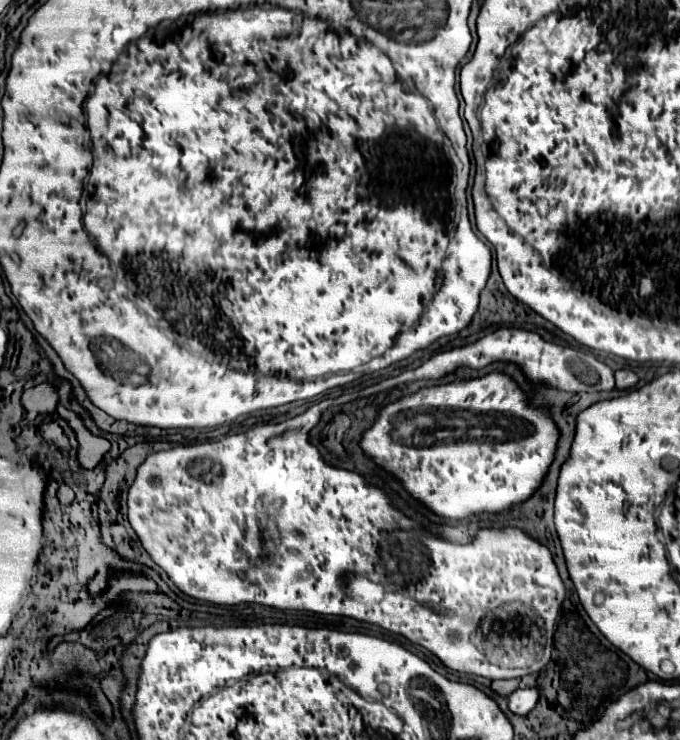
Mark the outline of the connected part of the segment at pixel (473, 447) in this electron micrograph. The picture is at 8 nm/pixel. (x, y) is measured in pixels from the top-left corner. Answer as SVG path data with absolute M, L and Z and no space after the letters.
M490 373L482 379L472 379L472 381L460 381L460 383L448 383L448 385L442 385L442 387L432 387L432 389L422 389L420 393L416 395L410 395L410 397L404 397L400 399L398 403L392 403L392 405L386 405L382 411L380 411L380 417L376 419L376 423L372 425L372 429L368 429L360 441L362 449L380 465L384 467L386 471L394 473L402 483L404 487L416 497L420 499L422 503L426 503L434 513L438 515L444 515L444 518L449 521L461 521L471 520L476 516L481 516L484 513L498 514L498 511L502 509L508 509L512 507L514 503L520 503L520 501L526 501L542 483L544 475L548 473L548 467L554 459L554 451L556 451L556 443L558 443L558 427L556 423L552 421L552 415L548 409L536 409L532 407L532 411L528 409L528 399L526 395L518 389L516 381L512 381L510 377L502 375L502 373Z

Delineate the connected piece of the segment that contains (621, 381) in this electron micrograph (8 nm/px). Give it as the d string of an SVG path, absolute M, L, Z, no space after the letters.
M630 369L616 371L616 389L628 389L628 387L634 387L636 383L638 383L638 377L634 371Z

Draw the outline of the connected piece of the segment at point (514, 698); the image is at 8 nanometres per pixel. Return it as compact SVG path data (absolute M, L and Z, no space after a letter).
M518 689L508 697L508 709L516 715L526 715L536 705L536 689Z

